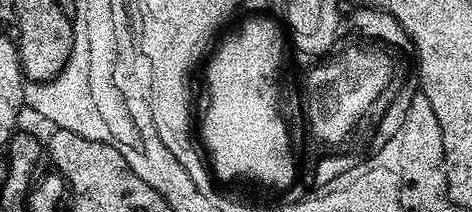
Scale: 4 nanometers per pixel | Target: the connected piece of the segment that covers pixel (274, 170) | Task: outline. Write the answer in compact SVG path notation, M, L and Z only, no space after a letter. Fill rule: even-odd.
M250 18L231 38L223 40L218 51L215 49L209 55L204 71L206 70L206 90L210 93L210 99L206 102L206 115L202 118L200 142L208 155L215 179L223 178L230 182L233 178L247 178L250 182L267 186L270 192L277 192L289 182L293 169L289 161L292 153L300 147L300 142L290 135L290 126L286 123L286 117L290 114L290 98L282 87L282 65L286 62L286 48L288 50L288 42L281 25L278 27L270 18Z

